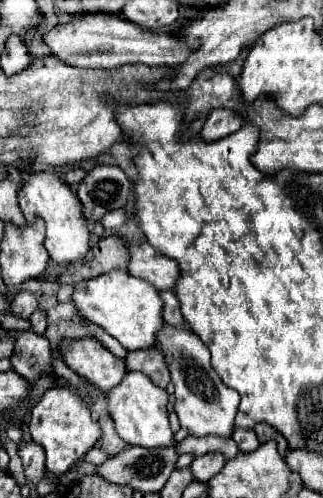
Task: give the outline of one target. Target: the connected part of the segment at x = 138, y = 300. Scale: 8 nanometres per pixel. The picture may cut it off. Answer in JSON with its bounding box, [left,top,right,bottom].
[72,268,164,350]

